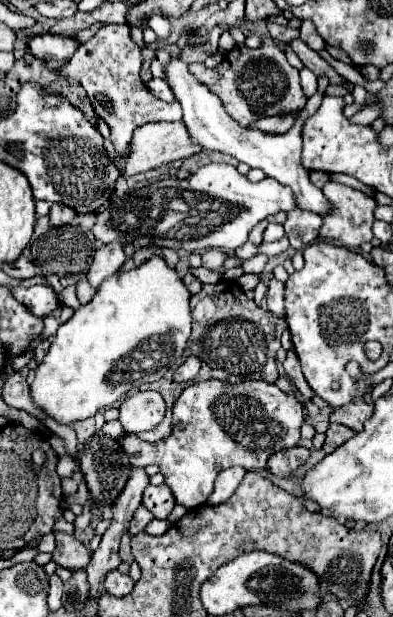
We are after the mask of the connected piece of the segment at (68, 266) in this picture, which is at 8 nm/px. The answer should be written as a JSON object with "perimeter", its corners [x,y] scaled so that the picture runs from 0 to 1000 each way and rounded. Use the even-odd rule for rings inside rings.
{"perimeter":[[[153,366],[153,370],[127,370],[117,379],[92,386],[76,395],[81,408],[81,425],[102,434],[107,447],[122,454],[122,460],[153,476],[168,464],[198,460],[204,454],[219,454],[219,441],[229,434],[229,418],[239,415],[244,405],[244,386],[229,373],[209,373],[204,366]]]}

